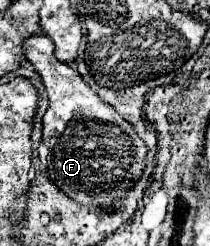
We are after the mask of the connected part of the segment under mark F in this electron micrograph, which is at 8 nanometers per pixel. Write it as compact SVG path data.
M32 34L22 42L22 50L34 70L42 76L42 84L48 92L42 138L50 148L48 174L52 182L80 204L90 208L96 208L96 204L112 208L114 200L122 198L124 192L142 176L146 144L114 108L104 104L96 92L82 82L76 70L58 62L54 56L54 44L46 34Z

